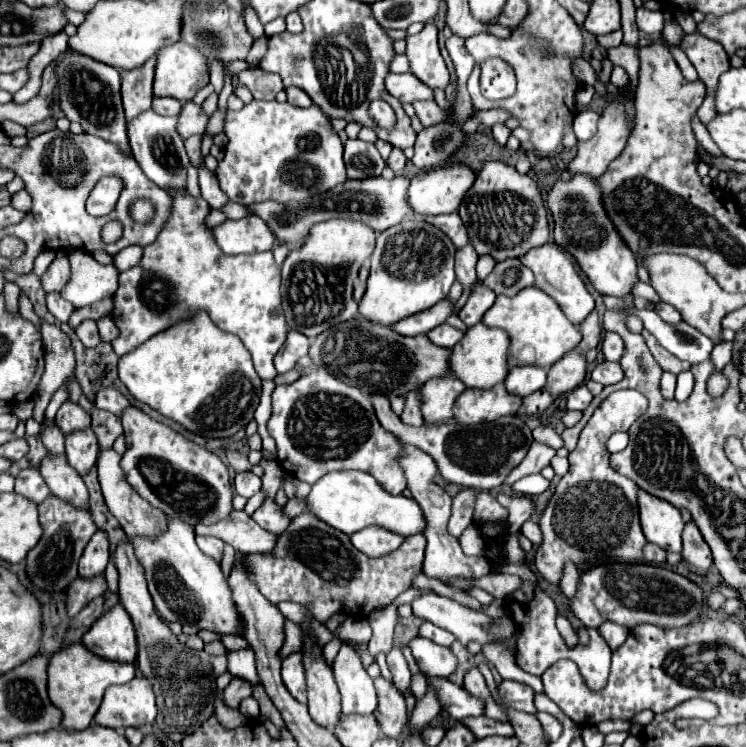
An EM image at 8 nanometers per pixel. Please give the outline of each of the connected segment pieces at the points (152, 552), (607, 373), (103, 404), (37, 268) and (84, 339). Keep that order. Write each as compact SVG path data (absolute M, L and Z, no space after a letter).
M168 518L168 530L156 540L132 538L136 556L146 568L148 590L158 614L168 622L194 624L228 636L244 636L244 622L232 600L232 590L216 560L206 556L194 542L194 530L178 518Z
M604 360L602 364L598 364L598 366L592 370L590 378L592 378L594 382L600 382L600 384L608 386L608 384L620 382L620 380L624 378L624 372L622 372L620 362L608 362L608 360Z
M106 388L106 390L100 390L98 396L96 396L96 408L102 408L102 410L108 410L112 412L114 416L122 416L122 410L132 406L118 390L114 388Z
M42 252L42 254L36 258L36 262L34 262L34 272L36 272L36 276L42 276L42 274L48 270L50 262L54 260L54 256L56 256L56 252Z
M86 320L84 324L80 324L76 328L76 336L80 338L80 342L86 346L86 348L96 348L100 344L100 336L98 336L98 328L96 328L96 322L92 320Z

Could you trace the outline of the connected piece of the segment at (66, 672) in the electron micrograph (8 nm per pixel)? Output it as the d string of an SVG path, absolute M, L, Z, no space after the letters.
M68 644L60 652L50 656L48 664L48 696L56 708L62 712L62 728L66 730L84 730L92 724L94 714L102 702L104 690L112 684L124 684L134 678L132 664L120 664L102 660L90 654L84 644Z

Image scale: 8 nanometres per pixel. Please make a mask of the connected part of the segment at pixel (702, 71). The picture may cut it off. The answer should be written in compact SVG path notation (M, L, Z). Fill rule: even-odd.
M698 32L684 34L680 48L688 56L688 60L694 64L700 80L706 84L706 90L708 90L708 94L698 110L698 118L706 126L708 120L716 118L716 114L718 114L716 106L714 106L716 84L718 84L718 78L726 70L730 70L730 60L728 60L728 54L724 52L720 42L708 40L706 36L702 36Z

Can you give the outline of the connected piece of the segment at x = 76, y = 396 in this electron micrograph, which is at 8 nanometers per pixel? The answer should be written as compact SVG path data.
M72 380L72 382L70 382L70 398L68 398L68 400L72 400L72 402L80 402L80 406L86 408L88 412L94 410L94 406L92 406L92 404L88 402L88 398L82 394L78 380Z

